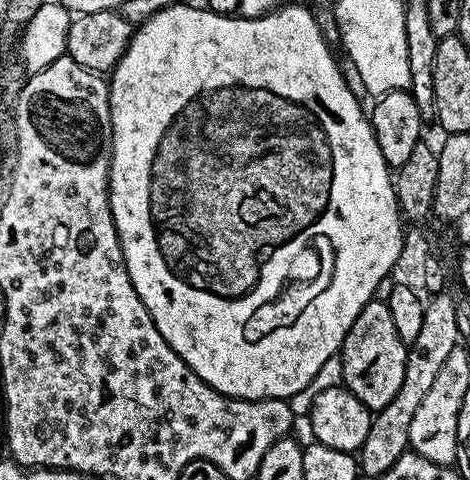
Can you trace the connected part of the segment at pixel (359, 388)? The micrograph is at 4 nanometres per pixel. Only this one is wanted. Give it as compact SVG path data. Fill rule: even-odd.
M373 299L354 319L350 331L338 354L342 363L343 386L349 389L370 411L386 407L394 395L398 395L398 387L402 387L402 375L406 375L406 359L408 346L398 335L394 327L394 319L390 316L387 300Z

